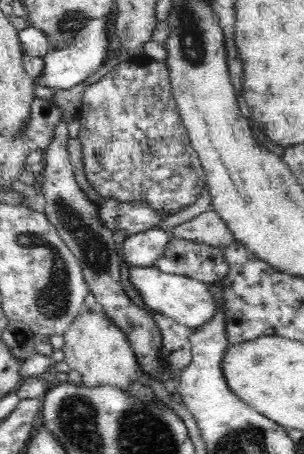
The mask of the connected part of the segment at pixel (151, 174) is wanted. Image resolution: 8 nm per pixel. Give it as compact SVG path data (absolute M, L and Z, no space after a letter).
M135 56L121 61L98 82L86 86L77 114L80 122L78 138L82 146L86 178L102 197L121 201L145 200L151 207L168 213L191 206L205 188L205 171L176 107L171 78L166 63Z

